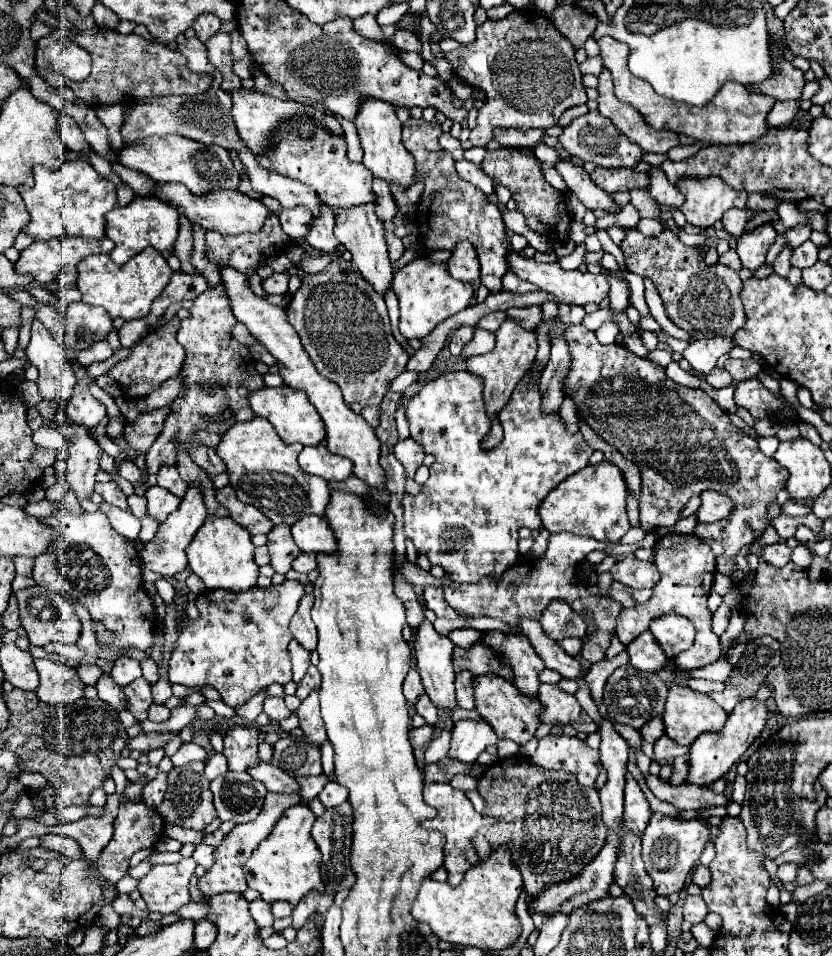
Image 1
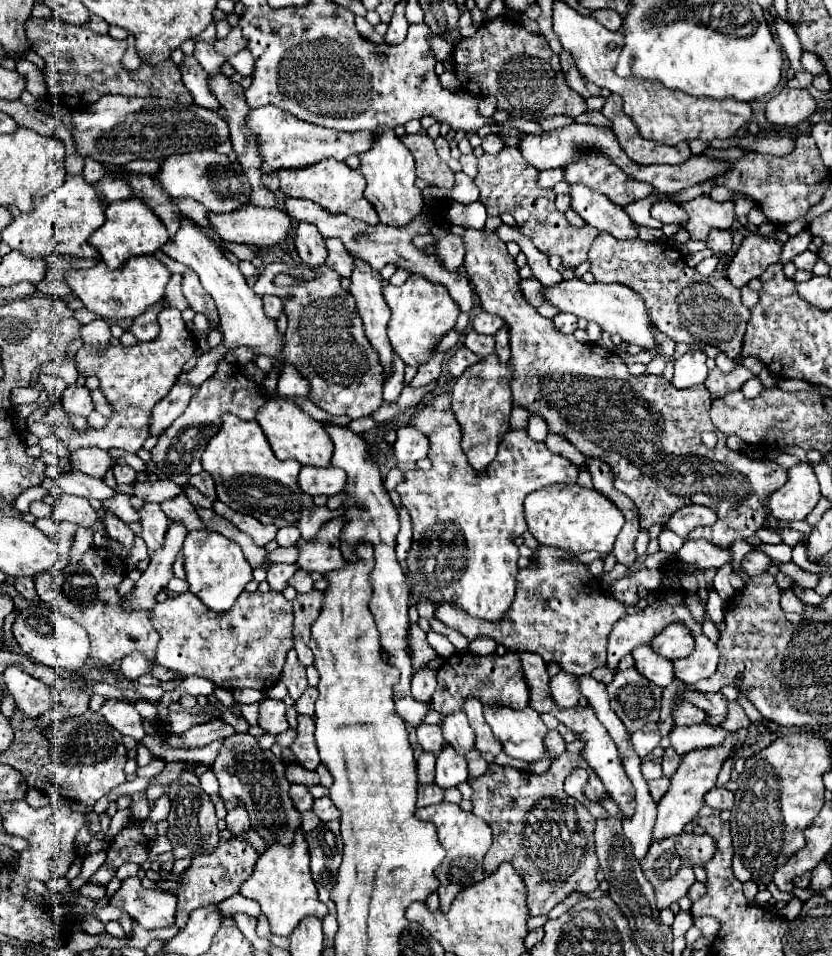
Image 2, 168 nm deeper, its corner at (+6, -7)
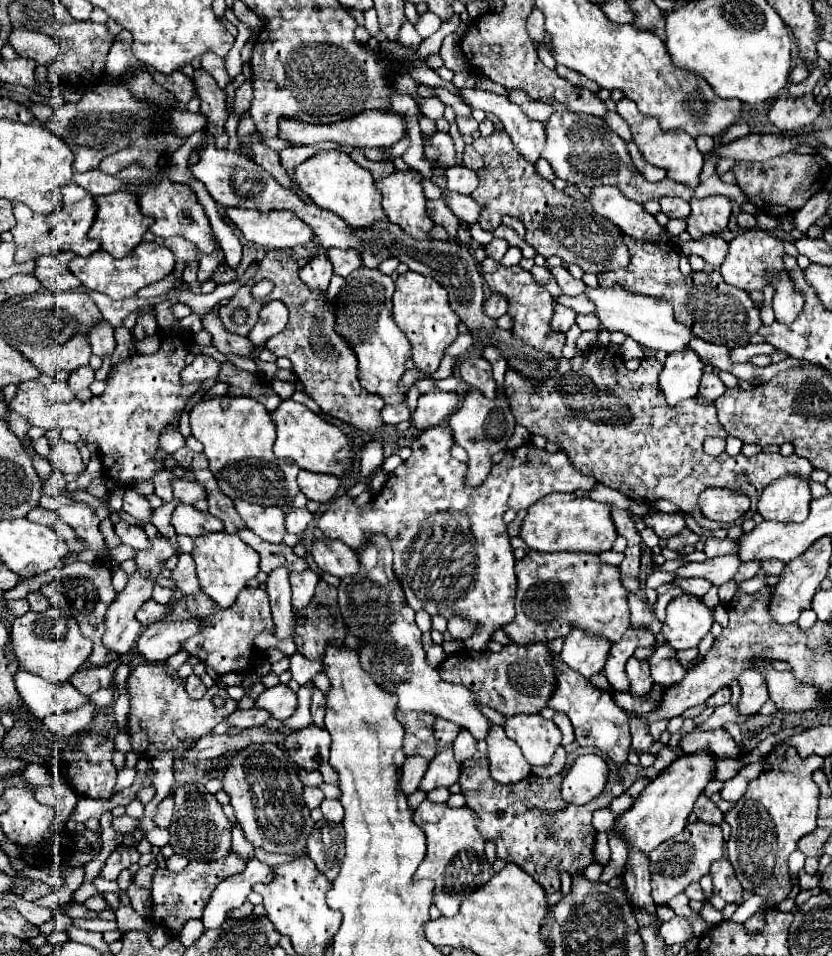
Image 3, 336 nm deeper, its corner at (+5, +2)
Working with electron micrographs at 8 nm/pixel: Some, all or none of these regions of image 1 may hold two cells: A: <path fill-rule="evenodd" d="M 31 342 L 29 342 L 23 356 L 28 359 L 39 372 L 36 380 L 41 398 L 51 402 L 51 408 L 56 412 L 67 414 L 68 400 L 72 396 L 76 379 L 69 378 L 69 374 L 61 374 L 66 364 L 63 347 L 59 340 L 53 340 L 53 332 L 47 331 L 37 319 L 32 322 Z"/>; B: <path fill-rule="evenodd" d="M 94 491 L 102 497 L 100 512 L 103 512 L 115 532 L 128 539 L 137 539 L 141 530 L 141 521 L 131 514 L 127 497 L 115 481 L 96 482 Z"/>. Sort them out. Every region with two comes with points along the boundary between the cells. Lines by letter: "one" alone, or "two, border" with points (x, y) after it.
A: one
B: two, border (102, 501), (104, 500), (129, 511)

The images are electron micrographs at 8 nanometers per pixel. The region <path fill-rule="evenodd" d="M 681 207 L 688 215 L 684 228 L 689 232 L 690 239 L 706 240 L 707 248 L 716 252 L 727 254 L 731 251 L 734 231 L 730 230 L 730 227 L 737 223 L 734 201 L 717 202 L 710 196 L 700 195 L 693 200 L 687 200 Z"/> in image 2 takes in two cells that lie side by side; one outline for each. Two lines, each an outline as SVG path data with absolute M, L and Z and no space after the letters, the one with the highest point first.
M700 195L681 207L688 215L684 228L693 240L707 240L711 230L730 230L737 223L734 201L717 202L710 196Z
M711 230L706 240L707 248L727 254L733 247L733 234L734 231L732 230Z

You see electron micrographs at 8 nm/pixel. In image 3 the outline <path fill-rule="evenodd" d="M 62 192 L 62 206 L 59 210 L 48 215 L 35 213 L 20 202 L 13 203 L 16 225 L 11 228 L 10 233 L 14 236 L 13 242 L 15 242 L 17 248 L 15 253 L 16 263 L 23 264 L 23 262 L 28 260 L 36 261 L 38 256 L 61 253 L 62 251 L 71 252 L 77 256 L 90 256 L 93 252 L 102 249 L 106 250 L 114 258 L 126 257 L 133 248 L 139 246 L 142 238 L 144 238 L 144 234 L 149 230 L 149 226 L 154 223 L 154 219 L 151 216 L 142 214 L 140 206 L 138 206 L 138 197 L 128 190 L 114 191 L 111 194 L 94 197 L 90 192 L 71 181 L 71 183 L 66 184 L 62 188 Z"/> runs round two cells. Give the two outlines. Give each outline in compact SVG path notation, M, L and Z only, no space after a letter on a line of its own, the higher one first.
M74 181L62 188L63 201L59 210L48 215L35 213L25 204L13 203L13 213L16 225L10 233L14 236L16 253L15 262L23 264L28 260L35 260L38 256L61 253L67 251L77 256L90 256L93 252L101 249L101 242L88 236L90 227L96 217L97 205L94 196L84 188L75 184Z
M128 190L114 191L94 197L97 210L94 223L90 227L88 236L101 242L101 249L106 250L114 258L126 257L127 254L138 247L149 226L154 223L151 216L145 216L138 206L138 197Z

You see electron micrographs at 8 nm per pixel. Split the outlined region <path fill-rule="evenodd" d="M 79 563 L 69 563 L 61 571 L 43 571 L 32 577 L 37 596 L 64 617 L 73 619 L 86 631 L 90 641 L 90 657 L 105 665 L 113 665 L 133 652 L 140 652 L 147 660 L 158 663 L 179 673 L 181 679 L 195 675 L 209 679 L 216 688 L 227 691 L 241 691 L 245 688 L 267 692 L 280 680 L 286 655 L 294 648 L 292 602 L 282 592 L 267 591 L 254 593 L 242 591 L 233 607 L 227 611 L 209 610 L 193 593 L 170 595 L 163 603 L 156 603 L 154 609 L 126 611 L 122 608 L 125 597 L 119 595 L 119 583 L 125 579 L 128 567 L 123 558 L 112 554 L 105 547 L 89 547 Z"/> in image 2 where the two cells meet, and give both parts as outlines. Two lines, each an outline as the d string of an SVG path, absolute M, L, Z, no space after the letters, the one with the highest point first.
M95 546L89 547L82 557L83 559L79 563L69 563L65 569L56 571L56 573L48 570L35 574L32 579L37 596L57 613L73 619L74 623L78 623L86 631L90 641L91 658L98 659L101 663L110 666L130 653L140 652L147 660L154 662L160 636L152 626L151 611L126 611L125 608L122 608L125 597L119 595L119 591L117 591L119 583L125 579L128 572L125 560L114 556L110 549Z
M244 590L235 600L235 603L231 609L220 613L209 610L209 608L206 607L197 596L193 595L193 593L185 592L177 596L170 595L167 599L165 599L165 601L163 601L163 603L157 602L154 609L151 611L152 626L160 636L160 641L156 649L156 656L154 656L154 662L165 667L165 669L170 669L171 671L175 671L175 673L179 673L179 675L181 675L181 679L195 675L197 677L209 679L209 681L211 681L216 688L221 687L221 689L227 689L227 691L235 692L241 691L245 688L253 688L259 689L259 691L267 692L268 689L274 687L275 683L280 680L281 673L283 672L285 665L286 655L291 648L294 648L292 631L293 620L294 616L292 611L292 602L287 601L284 595L282 595L282 592L271 590L266 593L261 593L259 590L256 590L254 593L250 593Z

